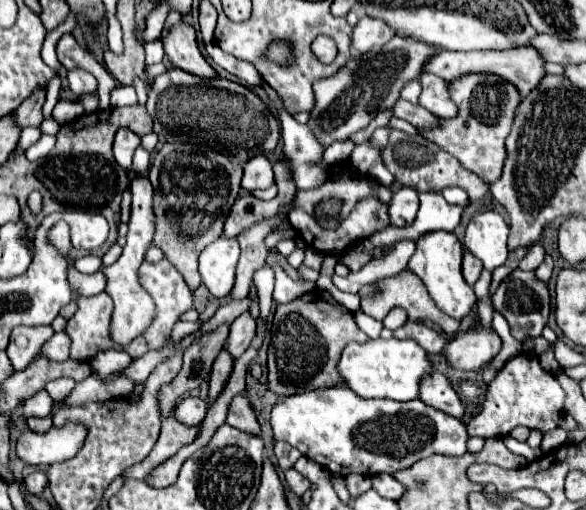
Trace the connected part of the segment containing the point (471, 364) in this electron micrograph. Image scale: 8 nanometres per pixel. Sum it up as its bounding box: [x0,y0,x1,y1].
[446,326,500,370]

